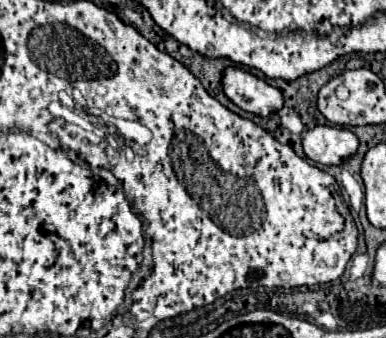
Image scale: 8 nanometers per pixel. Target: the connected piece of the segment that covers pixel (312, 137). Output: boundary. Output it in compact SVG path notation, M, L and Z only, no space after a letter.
M315 126L303 134L303 152L309 160L331 166L343 164L359 148L359 140L351 130L337 126Z

